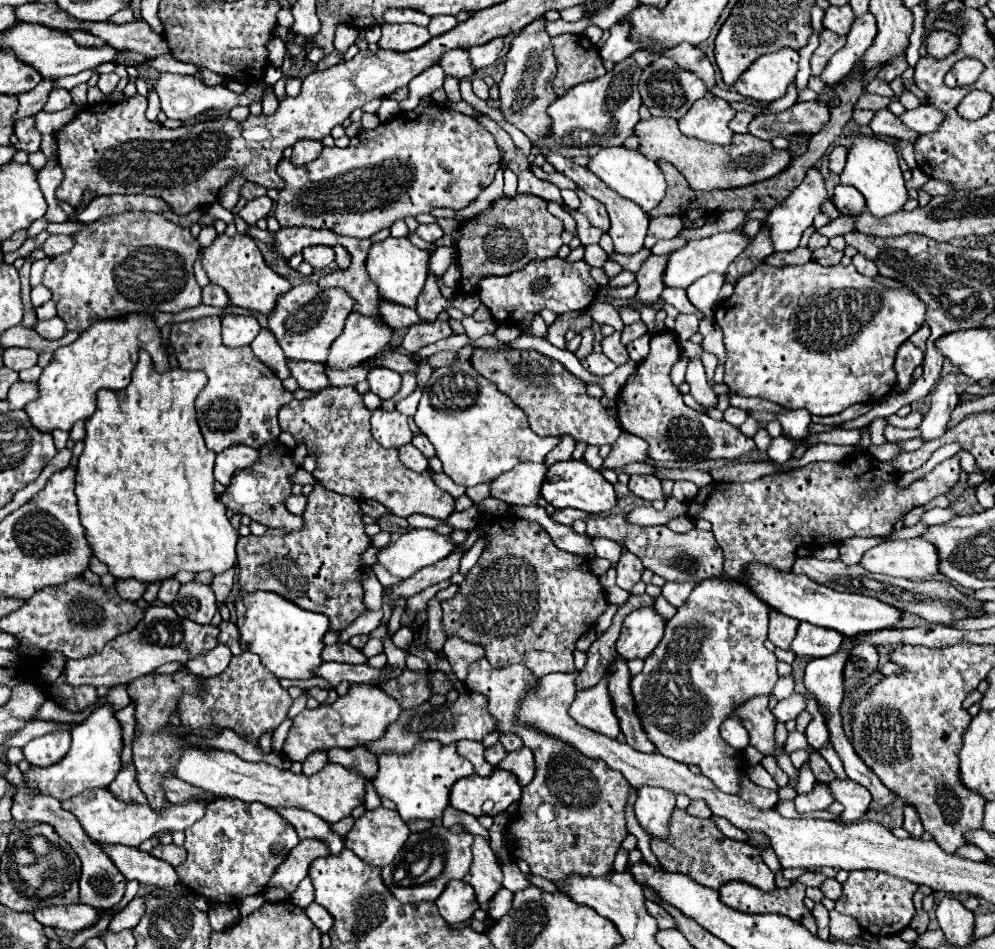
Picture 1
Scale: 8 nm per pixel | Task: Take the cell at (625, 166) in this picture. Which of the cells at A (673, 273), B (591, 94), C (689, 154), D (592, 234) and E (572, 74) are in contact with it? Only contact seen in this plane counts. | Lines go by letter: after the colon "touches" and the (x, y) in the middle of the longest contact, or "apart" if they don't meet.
A: apart
B: touches (605, 147)
C: touches (646, 156)
D: apart
E: apart

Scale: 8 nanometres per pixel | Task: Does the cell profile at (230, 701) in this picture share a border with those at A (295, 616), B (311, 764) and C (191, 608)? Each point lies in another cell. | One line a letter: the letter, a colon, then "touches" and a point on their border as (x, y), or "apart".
A: touches (262, 664)
B: apart
C: apart

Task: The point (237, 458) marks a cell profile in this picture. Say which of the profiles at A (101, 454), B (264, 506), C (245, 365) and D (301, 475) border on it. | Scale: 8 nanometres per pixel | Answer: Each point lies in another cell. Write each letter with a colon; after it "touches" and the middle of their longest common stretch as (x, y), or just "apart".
A: touches (213, 468)
B: touches (245, 467)
C: touches (238, 443)
D: apart

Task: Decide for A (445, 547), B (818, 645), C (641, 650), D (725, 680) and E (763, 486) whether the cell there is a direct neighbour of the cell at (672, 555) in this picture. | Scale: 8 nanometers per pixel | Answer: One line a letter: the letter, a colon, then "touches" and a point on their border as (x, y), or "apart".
A: apart
B: apart
C: apart
D: touches (709, 578)
E: touches (721, 548)

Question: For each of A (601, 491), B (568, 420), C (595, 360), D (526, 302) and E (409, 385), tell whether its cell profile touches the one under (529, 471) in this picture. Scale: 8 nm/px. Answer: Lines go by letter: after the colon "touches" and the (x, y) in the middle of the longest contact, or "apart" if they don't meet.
A: touches (543, 482)
B: apart
C: apart
D: apart
E: apart

